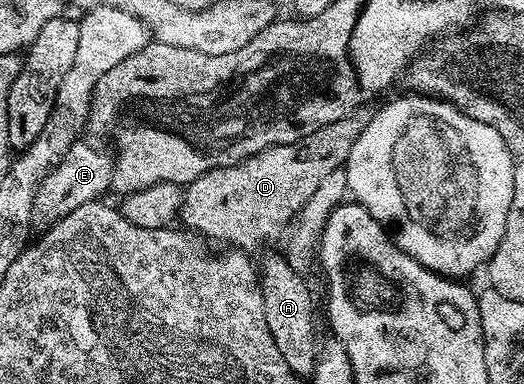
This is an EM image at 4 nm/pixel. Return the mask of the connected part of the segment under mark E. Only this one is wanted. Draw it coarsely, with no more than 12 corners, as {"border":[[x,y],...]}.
{"border":[[73,144],[40,182],[33,223],[49,226],[101,201],[115,167]]}

